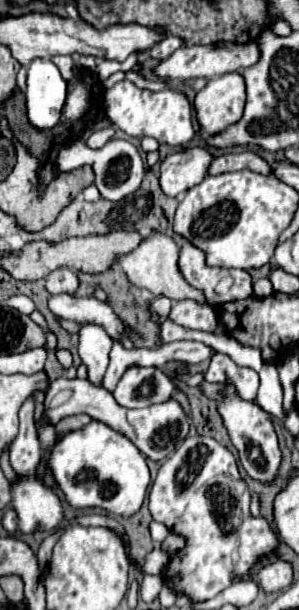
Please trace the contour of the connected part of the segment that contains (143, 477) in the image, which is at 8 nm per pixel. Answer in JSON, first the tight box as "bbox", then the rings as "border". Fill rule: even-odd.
{"bbox":[48,421,150,517],"border":[[[90,421],[84,429],[68,433],[50,453],[48,465],[64,499],[74,509],[100,507],[122,517],[134,515],[146,497],[150,471],[144,455],[122,433],[100,421]]]}

